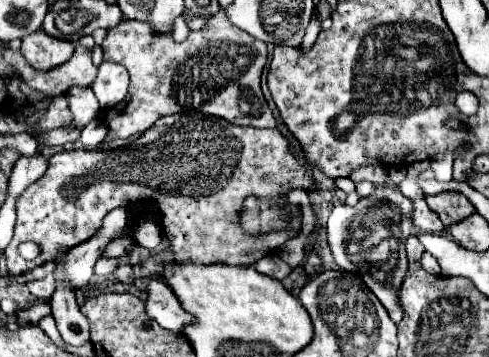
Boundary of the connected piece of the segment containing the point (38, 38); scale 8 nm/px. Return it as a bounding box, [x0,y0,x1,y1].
[21,31,75,71]

